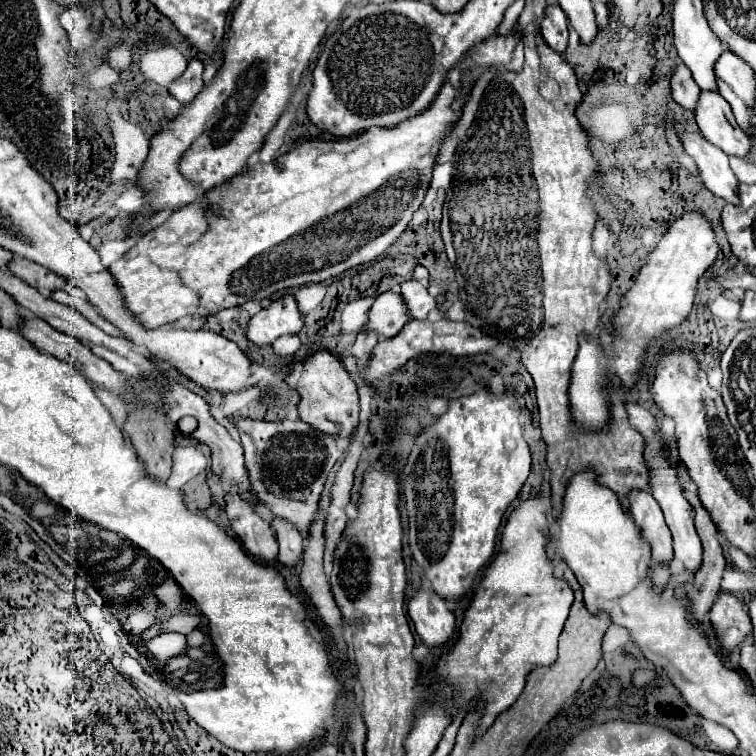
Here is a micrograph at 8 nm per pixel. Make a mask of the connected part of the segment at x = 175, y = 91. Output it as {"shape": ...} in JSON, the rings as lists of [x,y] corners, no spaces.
{"shape":[[[191,59],[185,73],[169,85],[171,95],[177,101],[181,101],[181,105],[187,105],[201,89],[203,89],[203,63],[199,59]]]}

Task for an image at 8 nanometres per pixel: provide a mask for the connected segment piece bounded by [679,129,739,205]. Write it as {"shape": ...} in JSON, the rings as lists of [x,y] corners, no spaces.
{"shape":[[[683,129],[679,133],[679,139],[685,147],[685,153],[693,157],[693,161],[699,169],[701,183],[715,197],[721,197],[721,199],[737,205],[739,203],[739,197],[737,197],[739,181],[735,179],[733,171],[729,169],[727,155],[719,147],[711,145],[699,131]]]}

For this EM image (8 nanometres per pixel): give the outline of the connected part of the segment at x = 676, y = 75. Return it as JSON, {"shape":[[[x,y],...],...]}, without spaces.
{"shape":[[[683,63],[675,65],[673,75],[671,75],[671,95],[673,95],[673,99],[679,105],[683,105],[685,109],[693,109],[695,101],[699,97],[699,91],[701,89],[695,85],[687,65],[683,65]]]}

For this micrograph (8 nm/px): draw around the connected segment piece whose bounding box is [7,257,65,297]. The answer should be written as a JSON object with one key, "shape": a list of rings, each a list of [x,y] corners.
{"shape":[[[13,257],[13,261],[7,265],[9,271],[13,275],[17,275],[19,279],[23,279],[25,283],[33,285],[35,289],[39,289],[39,293],[43,293],[45,297],[49,297],[51,291],[55,289],[61,289],[61,285],[65,283],[63,277],[51,273],[51,269],[47,271],[43,265],[35,263],[35,261],[29,261],[29,259],[19,259],[19,257]]]}

